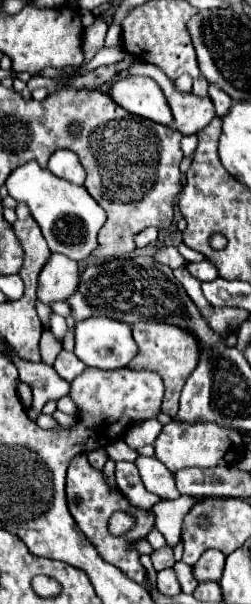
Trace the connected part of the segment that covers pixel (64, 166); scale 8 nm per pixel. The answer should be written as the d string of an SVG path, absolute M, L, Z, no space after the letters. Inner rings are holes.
M57 150L49 158L49 170L57 178L63 178L71 184L83 186L83 182L85 182L85 170L83 170L83 166L81 166L81 162L73 150Z

